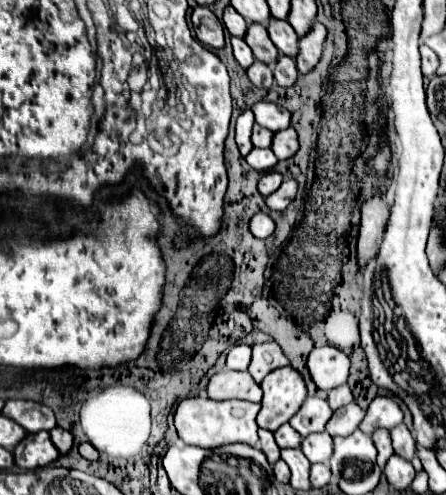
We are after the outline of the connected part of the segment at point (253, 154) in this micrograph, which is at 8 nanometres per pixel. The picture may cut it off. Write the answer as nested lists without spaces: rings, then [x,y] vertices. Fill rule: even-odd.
[[[252,149],[246,155],[246,161],[248,161],[250,167],[254,167],[258,171],[268,171],[268,169],[272,169],[278,163],[278,159],[272,153],[272,149]]]

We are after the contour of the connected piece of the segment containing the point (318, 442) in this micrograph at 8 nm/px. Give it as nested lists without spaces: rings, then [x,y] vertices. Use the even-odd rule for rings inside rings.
[[[312,433],[302,439],[300,449],[310,463],[328,463],[332,457],[332,437],[326,433]]]

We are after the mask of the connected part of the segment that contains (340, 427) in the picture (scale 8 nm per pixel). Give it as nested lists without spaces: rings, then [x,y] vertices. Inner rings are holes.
[[[350,403],[350,405],[334,411],[332,419],[326,425],[326,431],[332,437],[336,437],[336,435],[350,435],[352,431],[358,429],[362,419],[364,419],[364,409],[360,409],[356,403]]]

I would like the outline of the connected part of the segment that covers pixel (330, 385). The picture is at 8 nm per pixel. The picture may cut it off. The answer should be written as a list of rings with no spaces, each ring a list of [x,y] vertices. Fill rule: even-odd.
[[[314,347],[308,355],[308,371],[318,389],[330,391],[348,379],[350,359],[336,347]]]

